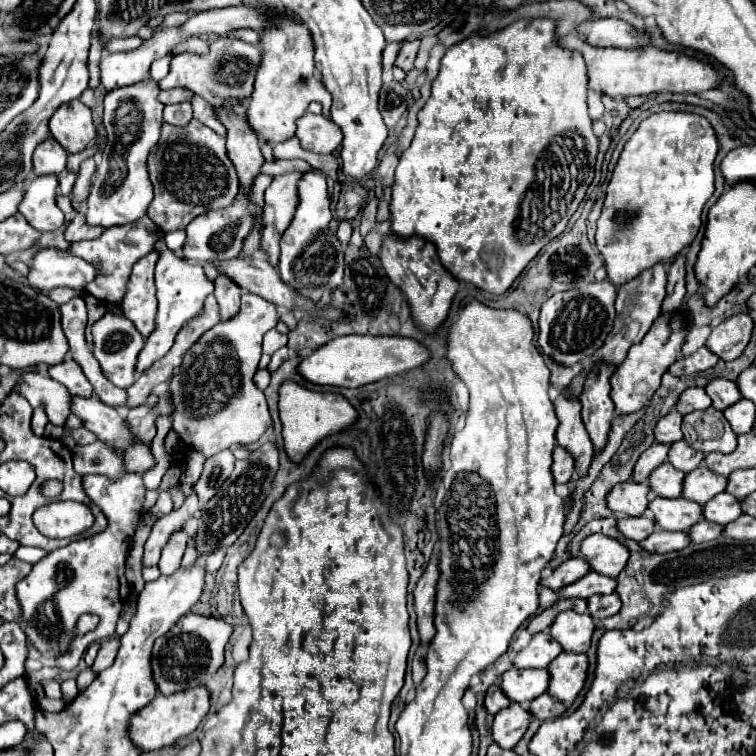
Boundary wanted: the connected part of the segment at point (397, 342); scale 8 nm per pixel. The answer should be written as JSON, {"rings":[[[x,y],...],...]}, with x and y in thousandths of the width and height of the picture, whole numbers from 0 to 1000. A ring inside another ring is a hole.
{"rings":[[[455,443],[442,451],[434,451],[413,470],[402,472],[394,491],[418,509],[442,509],[442,512],[479,512],[511,499],[537,493],[556,485],[569,475],[569,464],[542,446],[529,443]]]}

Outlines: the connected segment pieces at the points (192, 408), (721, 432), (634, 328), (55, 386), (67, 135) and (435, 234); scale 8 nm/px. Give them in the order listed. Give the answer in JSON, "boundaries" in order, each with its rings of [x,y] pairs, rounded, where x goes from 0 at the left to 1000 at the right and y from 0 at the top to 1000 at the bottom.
{"boundaries":[[[[320,390],[317,411],[299,425],[291,425],[280,435],[275,435],[241,472],[241,483],[230,491],[222,507],[225,533],[230,538],[225,557],[238,578],[243,594],[254,594],[267,599],[272,607],[307,591],[307,589],[331,589],[341,583],[349,570],[357,565],[360,554],[354,546],[352,525],[349,520],[336,509],[333,499],[341,488],[341,478],[347,470],[347,446],[352,438],[365,433],[368,414],[365,406],[357,403],[357,398],[341,393],[341,390]]],[[[944,538],[905,549],[902,573],[905,583],[929,599],[966,599],[974,591],[974,573],[960,560],[958,546]]],[[[868,348],[865,353],[849,358],[844,366],[839,366],[836,372],[825,374],[817,382],[817,393],[815,393],[815,425],[812,425],[812,435],[810,440],[802,446],[802,454],[796,462],[791,462],[791,467],[786,470],[783,480],[791,478],[802,478],[810,483],[820,483],[823,475],[831,467],[831,459],[844,454],[854,438],[862,433],[865,422],[873,417],[873,406],[881,390],[881,348]]],[[[32,493],[19,509],[19,517],[26,520],[42,538],[50,538],[61,530],[61,546],[66,560],[85,565],[87,552],[93,549],[93,520],[87,512],[56,493]]],[[[106,131],[82,139],[66,157],[66,176],[90,202],[111,200],[116,187],[127,181],[119,144]]],[[[712,22],[712,25],[685,25],[672,36],[653,41],[648,46],[622,46],[611,57],[593,62],[585,81],[582,97],[571,110],[571,126],[566,136],[553,149],[553,168],[545,184],[545,192],[532,202],[529,218],[524,224],[524,239],[519,245],[519,308],[529,313],[553,311],[577,321],[579,340],[585,351],[608,372],[624,374],[632,382],[640,382],[653,390],[664,390],[680,369],[690,361],[690,356],[709,340],[709,335],[733,313],[738,313],[751,290],[765,276],[765,269],[772,263],[778,242],[786,234],[786,216],[791,202],[791,181],[783,176],[783,157],[778,152],[775,139],[778,123],[778,102],[775,102],[775,83],[765,67],[754,67],[738,60],[735,52],[735,28]]]]}

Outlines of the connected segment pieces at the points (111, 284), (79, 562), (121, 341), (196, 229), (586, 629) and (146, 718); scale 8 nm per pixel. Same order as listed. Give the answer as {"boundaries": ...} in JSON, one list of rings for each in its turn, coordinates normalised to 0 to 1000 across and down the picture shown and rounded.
{"boundaries":[[[[188,287],[188,290],[177,292],[177,295],[151,298],[146,303],[138,303],[138,308],[132,313],[127,313],[124,319],[95,321],[93,324],[93,335],[114,343],[116,348],[132,348],[132,358],[130,358],[124,374],[114,377],[114,388],[124,390],[135,401],[156,403],[161,398],[164,385],[167,385],[167,372],[172,366],[175,351],[201,332],[204,316],[209,316],[209,300],[206,300],[206,295],[198,292],[196,287]]],[[[177,626],[167,628],[167,634],[114,628],[108,631],[108,643],[114,644],[114,652],[119,652],[122,663],[140,681],[143,697],[130,708],[95,716],[93,721],[63,731],[42,747],[42,755],[29,769],[21,771],[21,792],[29,806],[34,845],[58,869],[61,877],[71,874],[93,858],[93,851],[101,843],[101,821],[111,811],[124,811],[135,819],[140,829],[138,843],[151,840],[159,806],[172,787],[172,774],[164,763],[164,742],[183,692],[190,684],[188,665],[193,644],[188,631]]],[[[140,414],[122,430],[124,443],[124,472],[130,475],[135,493],[153,509],[153,512],[172,512],[177,507],[177,491],[180,491],[180,472],[185,462],[190,459],[188,440],[177,433],[172,422],[164,417]]],[[[341,231],[341,237],[336,239],[336,253],[328,263],[323,258],[315,258],[315,263],[310,263],[310,274],[304,274],[299,279],[267,282],[259,290],[254,290],[251,298],[246,300],[249,313],[246,313],[246,321],[243,321],[243,329],[241,329],[241,340],[249,343],[249,345],[262,345],[262,348],[296,345],[296,343],[312,340],[320,329],[320,316],[331,308],[336,290],[347,279],[349,253],[360,242],[360,237],[362,237],[360,231]]],[[[762,808],[741,811],[728,829],[730,845],[743,856],[743,861],[751,864],[775,864],[780,856],[783,837],[786,821],[780,819],[780,813],[767,813]]],[[[270,906],[257,909],[251,914],[238,914],[235,919],[225,919],[225,922],[206,919],[201,925],[201,930],[196,930],[193,935],[188,935],[183,943],[175,946],[175,951],[172,951],[172,980],[190,996],[225,988],[235,978],[249,975],[262,962],[262,956],[275,943],[275,935],[278,935],[278,917],[272,914]]]]}

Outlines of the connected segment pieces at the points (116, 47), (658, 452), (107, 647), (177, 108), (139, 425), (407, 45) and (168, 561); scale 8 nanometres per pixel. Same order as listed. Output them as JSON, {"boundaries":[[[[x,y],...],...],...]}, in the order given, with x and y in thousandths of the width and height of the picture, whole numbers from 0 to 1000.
{"boundaries":[[[[180,46],[180,49],[172,49],[172,52],[146,52],[146,57],[140,60],[143,67],[175,67],[180,62],[188,60],[188,52]]],[[[862,586],[841,610],[839,623],[836,623],[836,636],[839,639],[854,639],[860,623],[865,623],[870,615],[876,615],[881,610],[881,597],[886,591],[884,589],[873,589],[873,586]]],[[[138,845],[138,851],[132,851],[132,861],[127,866],[127,874],[122,880],[122,888],[124,890],[132,890],[138,885],[143,885],[151,872],[153,872],[153,864],[156,864],[156,856],[159,856],[159,848],[156,845]]],[[[233,136],[233,139],[220,139],[217,142],[217,160],[233,168],[249,165],[254,157],[254,139],[251,136]]],[[[220,522],[209,530],[209,536],[204,541],[193,538],[193,536],[185,536],[185,538],[177,538],[169,544],[167,549],[167,560],[169,560],[169,570],[175,575],[175,583],[185,583],[190,589],[198,589],[201,586],[201,578],[206,575],[206,562],[204,562],[204,554],[209,549],[225,549],[225,536],[220,533]]],[[[540,52],[532,57],[529,67],[526,67],[526,78],[524,78],[524,86],[534,94],[542,94],[548,89],[548,78],[550,78],[550,70],[553,70],[553,60],[556,54],[553,52]]],[[[235,702],[235,705],[228,708],[225,718],[217,724],[214,737],[212,737],[212,758],[214,761],[228,761],[228,758],[235,755],[243,726],[246,726],[246,718],[249,718],[249,705],[246,702]]]]}

